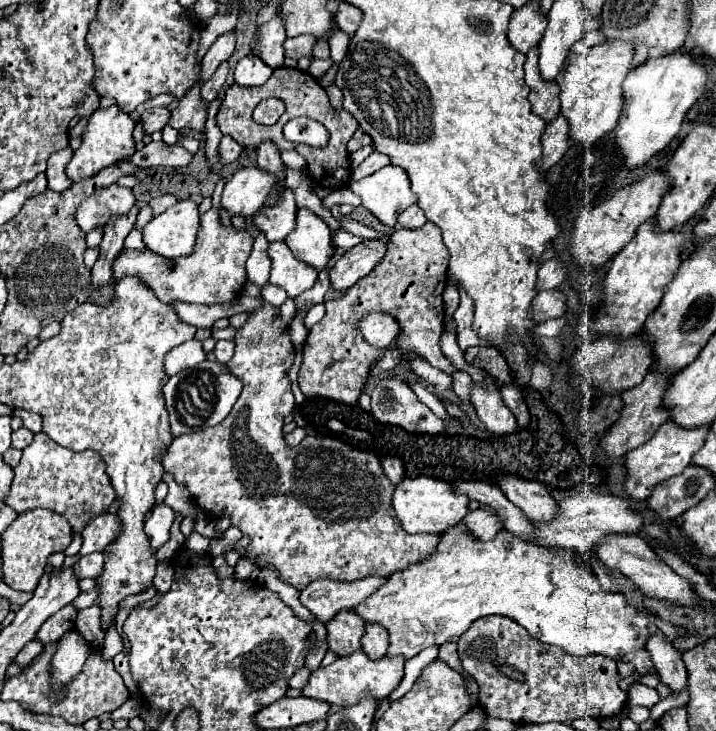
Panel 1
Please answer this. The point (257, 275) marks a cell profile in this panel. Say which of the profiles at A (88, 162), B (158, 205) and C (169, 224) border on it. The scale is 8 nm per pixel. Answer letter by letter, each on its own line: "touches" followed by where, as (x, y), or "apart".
A: apart
B: apart
C: apart

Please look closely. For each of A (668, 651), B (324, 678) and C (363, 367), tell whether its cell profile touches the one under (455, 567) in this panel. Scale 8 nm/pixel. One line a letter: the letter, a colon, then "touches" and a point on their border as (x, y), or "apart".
A: touches (649, 651)
B: touches (396, 656)
C: apart

